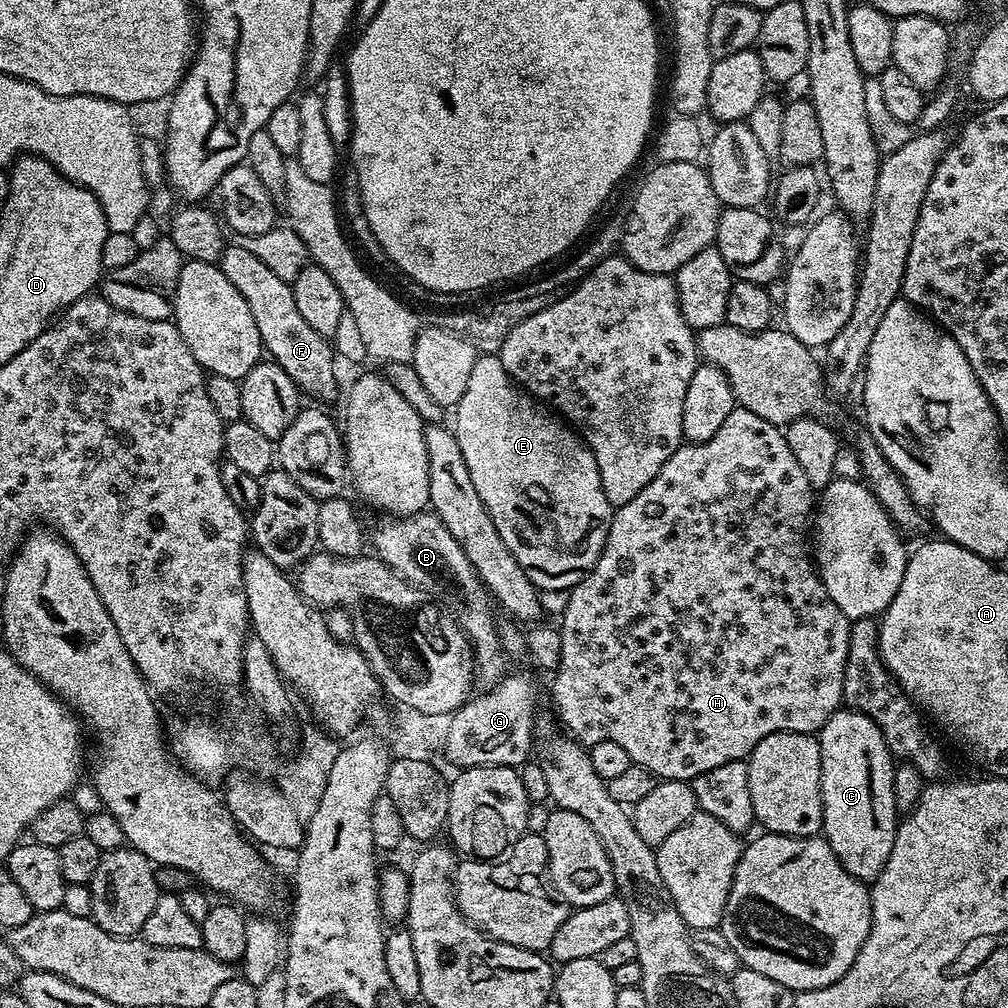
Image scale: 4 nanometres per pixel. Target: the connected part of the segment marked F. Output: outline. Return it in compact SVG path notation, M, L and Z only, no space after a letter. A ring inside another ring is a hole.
M232 242L225 247L218 261L218 267L230 283L246 298L246 306L250 306L250 314L254 318L254 326L258 326L260 343L263 351L268 352L271 359L295 382L305 397L313 396L313 401L332 400L336 396L336 362L333 345L329 337L318 334L302 318L298 305L294 302L292 285L289 281L278 278L262 258L250 254L239 242Z

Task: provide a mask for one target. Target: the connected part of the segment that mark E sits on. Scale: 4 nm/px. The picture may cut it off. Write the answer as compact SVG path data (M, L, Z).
M492 354L492 356L477 355L474 370L470 370L470 382L466 382L466 394L462 394L462 398L456 404L454 415L456 415L456 424L454 423L456 441L459 448L462 449L462 458L466 458L466 470L470 470L474 490L478 490L478 498L482 498L498 534L502 534L502 542L506 542L510 554L514 554L518 566L522 566L522 570L526 570L526 574L537 589L562 591L575 588L579 580L584 579L589 570L598 562L598 558L602 554L602 546L608 537L614 511L614 505L606 498L606 490L602 490L602 478L598 470L598 462L594 458L594 454L588 449L588 445L563 419L557 418L551 411L541 407L511 376L508 376L499 355L496 354Z

